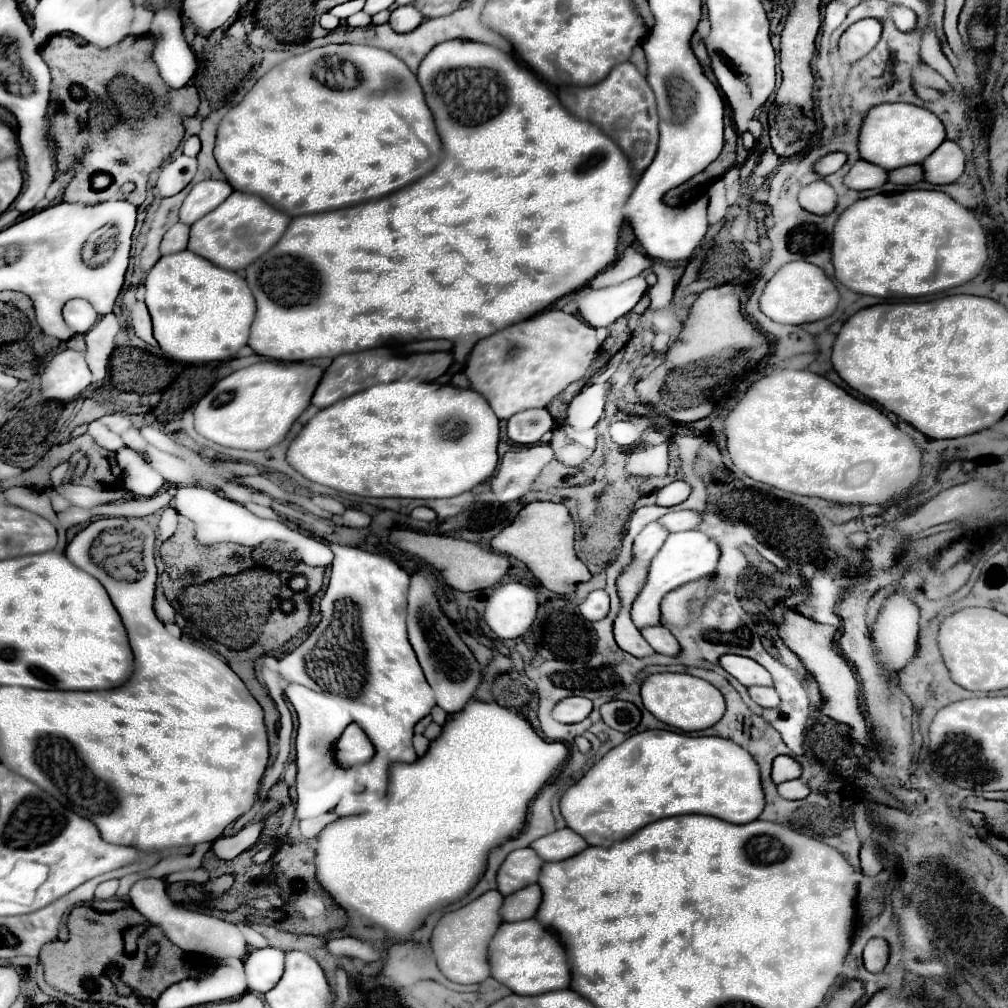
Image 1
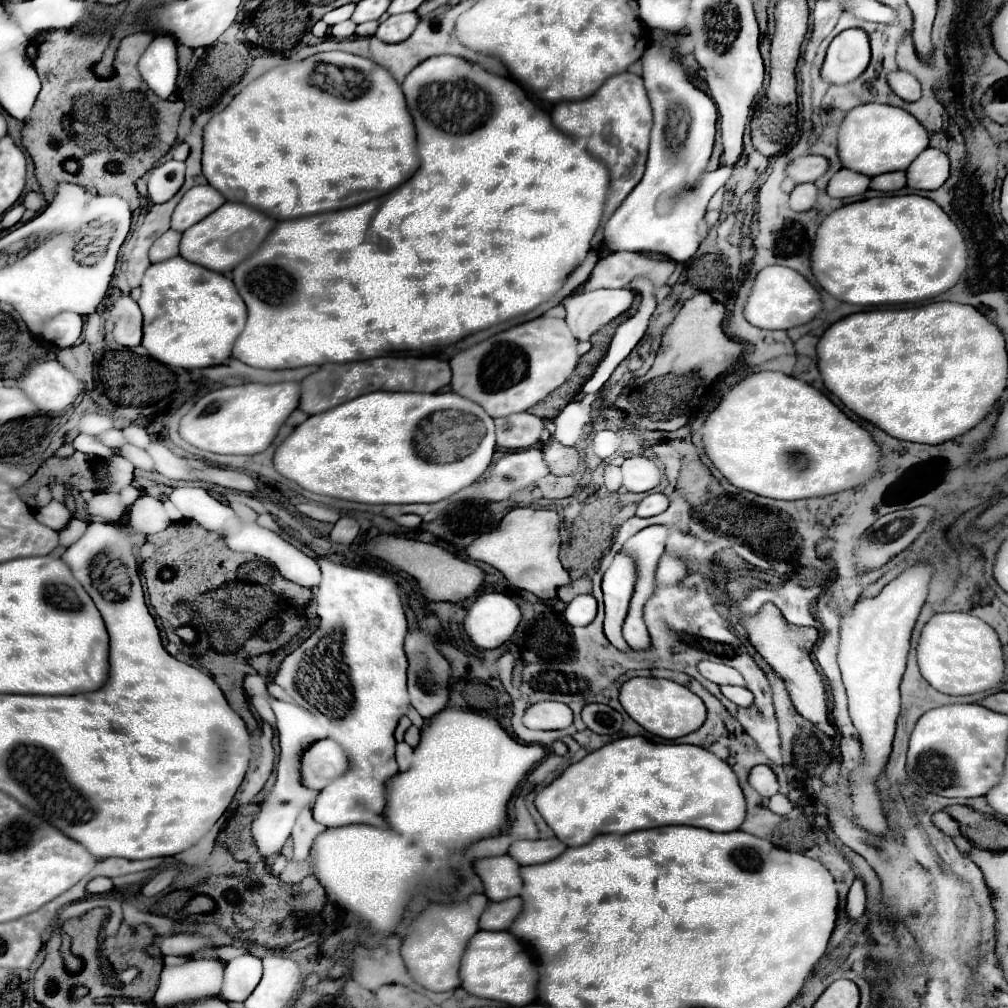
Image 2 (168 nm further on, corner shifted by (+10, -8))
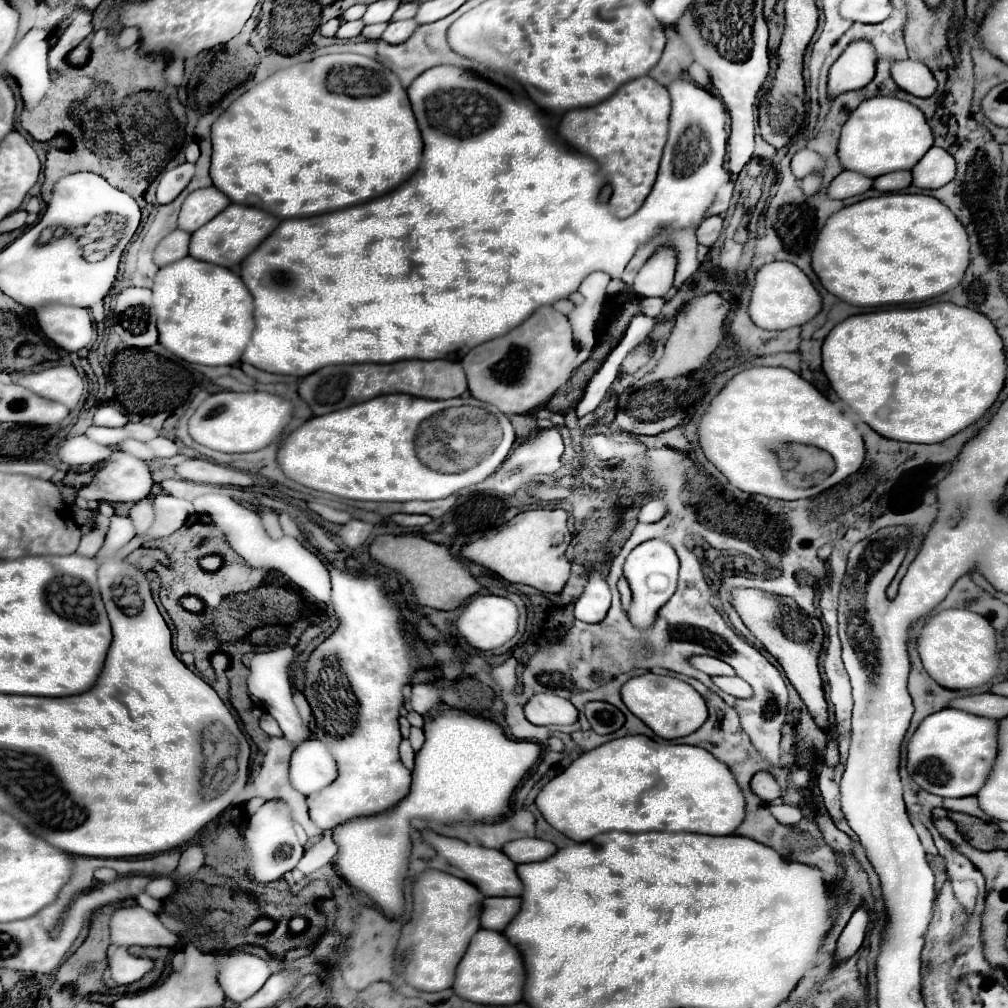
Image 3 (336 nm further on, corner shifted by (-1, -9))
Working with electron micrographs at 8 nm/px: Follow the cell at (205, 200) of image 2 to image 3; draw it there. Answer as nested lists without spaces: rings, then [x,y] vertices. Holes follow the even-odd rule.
[[[216,186],[194,190],[182,204],[182,210],[178,216],[178,228],[192,234],[194,230],[210,222],[214,214],[220,214],[228,204],[230,204],[230,198],[222,194]]]

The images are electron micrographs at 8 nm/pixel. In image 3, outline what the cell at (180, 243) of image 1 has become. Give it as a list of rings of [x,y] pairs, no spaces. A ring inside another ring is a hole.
[[[174,230],[170,232],[158,246],[154,252],[154,262],[158,266],[166,266],[172,264],[184,256],[188,256],[188,242],[190,242],[190,234],[182,232],[182,230]]]

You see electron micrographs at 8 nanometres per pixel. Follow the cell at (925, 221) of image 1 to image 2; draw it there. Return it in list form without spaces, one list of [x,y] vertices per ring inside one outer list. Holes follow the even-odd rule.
[[[881,195],[843,205],[819,225],[811,251],[817,283],[835,299],[863,307],[933,299],[951,289],[965,269],[963,235],[935,201],[921,195]]]

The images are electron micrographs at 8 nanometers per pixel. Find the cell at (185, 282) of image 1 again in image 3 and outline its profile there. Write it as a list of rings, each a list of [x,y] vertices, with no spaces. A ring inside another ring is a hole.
[[[186,256],[158,270],[152,292],[154,292],[154,310],[158,316],[158,334],[160,334],[158,342],[168,352],[172,352],[184,362],[202,366],[226,366],[226,364],[232,366],[240,362],[240,356],[254,330],[254,298],[250,298],[250,292],[238,274],[230,272],[228,268]]]

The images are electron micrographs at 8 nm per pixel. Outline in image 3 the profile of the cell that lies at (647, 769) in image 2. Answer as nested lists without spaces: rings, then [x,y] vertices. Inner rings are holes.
[[[624,736],[624,738],[616,738],[612,742],[606,742],[590,752],[586,752],[584,756],[580,756],[578,760],[574,760],[560,776],[552,778],[538,794],[536,798],[536,806],[538,810],[544,814],[546,822],[550,826],[554,826],[558,832],[566,834],[568,838],[576,840],[576,842],[586,842],[596,834],[602,832],[610,832],[610,830],[622,830],[622,832],[650,832],[650,830],[660,830],[660,832],[698,832],[698,834],[716,834],[716,836],[726,836],[732,834],[740,824],[742,818],[746,816],[746,802],[742,798],[742,790],[734,778],[734,774],[730,774],[730,768],[724,762],[718,762],[718,758],[714,758],[708,750],[702,750],[698,746],[684,746],[684,744],[656,744],[656,740],[646,738],[646,736]]]

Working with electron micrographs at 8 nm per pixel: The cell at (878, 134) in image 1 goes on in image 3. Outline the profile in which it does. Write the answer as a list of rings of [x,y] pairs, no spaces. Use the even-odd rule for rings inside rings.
[[[870,98],[864,100],[848,118],[842,128],[838,158],[846,170],[878,178],[886,172],[912,170],[912,166],[930,150],[934,136],[926,124],[924,114],[910,102],[898,98]]]

